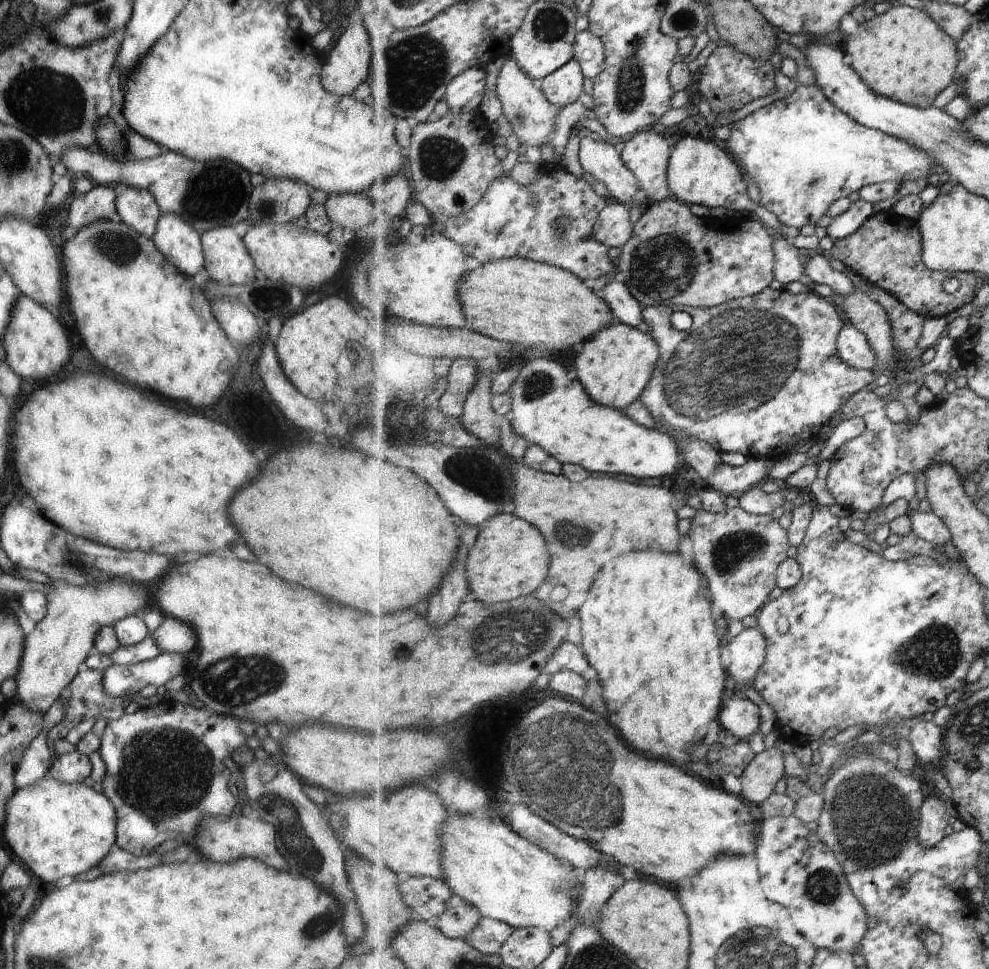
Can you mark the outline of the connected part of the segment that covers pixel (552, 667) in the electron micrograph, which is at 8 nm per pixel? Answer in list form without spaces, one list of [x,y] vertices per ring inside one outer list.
[[[566,641],[546,665],[545,672],[554,676],[562,671],[574,671],[581,674],[586,680],[600,680],[598,670],[588,662],[582,648]]]

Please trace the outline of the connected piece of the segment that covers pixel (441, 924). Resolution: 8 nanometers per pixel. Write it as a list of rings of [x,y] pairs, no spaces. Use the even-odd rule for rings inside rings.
[[[455,894],[448,912],[434,923],[446,933],[446,936],[468,940],[483,918],[481,909]]]

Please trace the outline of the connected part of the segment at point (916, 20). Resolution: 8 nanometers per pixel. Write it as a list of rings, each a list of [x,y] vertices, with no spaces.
[[[908,5],[892,6],[883,15],[877,15],[859,25],[860,34],[851,34],[844,42],[847,54],[852,57],[852,66],[872,88],[892,100],[928,108],[957,79],[961,64],[960,50],[955,38],[930,16],[928,11]]]

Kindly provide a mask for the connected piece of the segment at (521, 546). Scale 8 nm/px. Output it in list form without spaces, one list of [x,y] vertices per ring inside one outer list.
[[[511,510],[502,512],[487,520],[469,554],[467,569],[472,597],[487,603],[505,603],[535,594],[541,584],[546,582],[546,578],[549,579],[552,558],[549,542],[536,525],[516,516]]]

